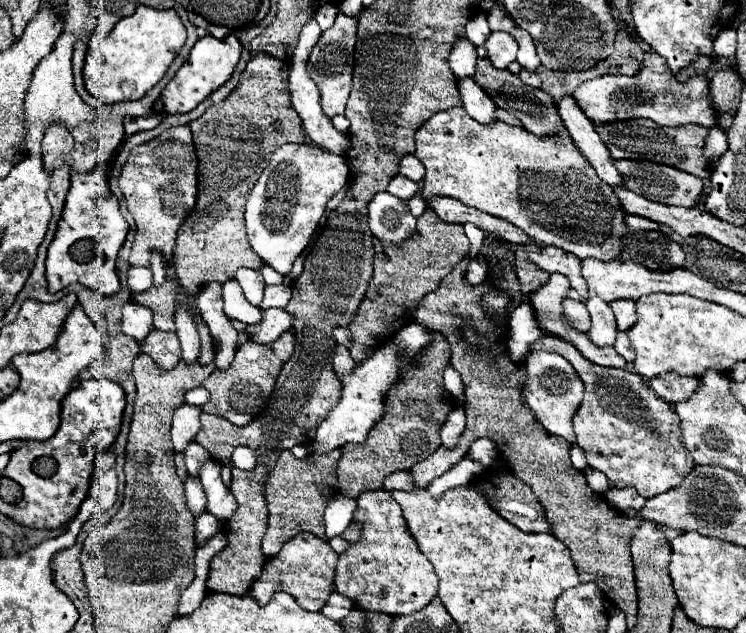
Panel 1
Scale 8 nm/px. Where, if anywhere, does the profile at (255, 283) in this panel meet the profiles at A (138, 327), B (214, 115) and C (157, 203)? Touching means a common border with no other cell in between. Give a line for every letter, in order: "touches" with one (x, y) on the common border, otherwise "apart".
A: apart
B: touches (245, 267)
C: apart

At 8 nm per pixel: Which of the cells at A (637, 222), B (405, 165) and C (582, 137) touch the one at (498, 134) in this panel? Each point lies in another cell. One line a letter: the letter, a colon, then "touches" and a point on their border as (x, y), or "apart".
A: touches (624, 221)
B: touches (422, 163)
C: touches (587, 160)

